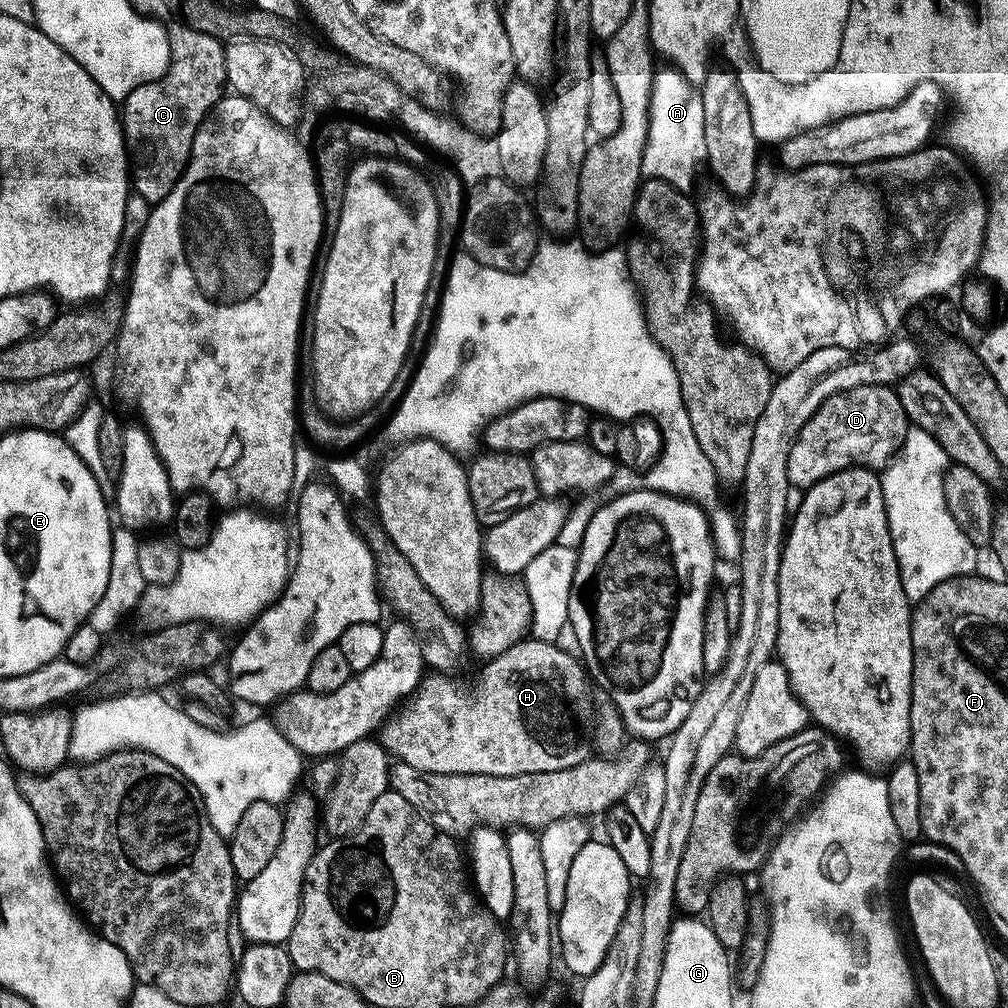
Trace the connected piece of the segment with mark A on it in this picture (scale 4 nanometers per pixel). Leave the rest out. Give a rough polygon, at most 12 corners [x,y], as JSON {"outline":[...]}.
{"outline":[[652,80],[643,175],[688,190],[705,159],[703,98]]}

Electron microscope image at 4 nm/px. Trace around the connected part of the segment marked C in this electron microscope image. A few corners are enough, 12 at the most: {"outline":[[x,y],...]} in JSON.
{"outline":[[171,29],[164,76],[122,101],[135,195],[153,206],[221,103],[224,44]]}

